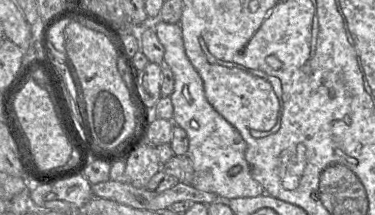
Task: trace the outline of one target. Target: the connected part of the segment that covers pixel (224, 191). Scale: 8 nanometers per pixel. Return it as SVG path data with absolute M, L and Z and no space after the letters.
M153 20L153 28L164 47L163 64L174 74L172 122L184 129L189 139L187 156L194 168L192 186L217 194L221 199L255 197L265 193L253 178L246 160L246 142L241 134L209 103L204 84L197 70L186 55L179 23Z

